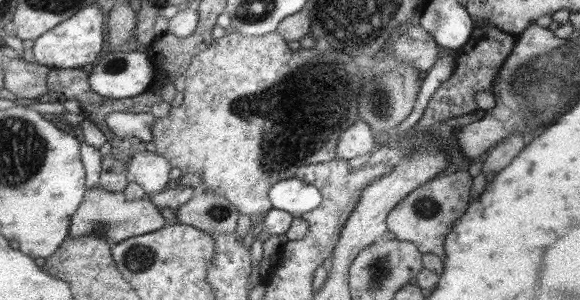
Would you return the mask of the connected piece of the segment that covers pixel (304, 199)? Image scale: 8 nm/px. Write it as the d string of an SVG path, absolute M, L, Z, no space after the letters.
M296 176L276 182L268 190L268 200L272 208L283 210L293 216L300 216L317 208L321 199L317 188Z

